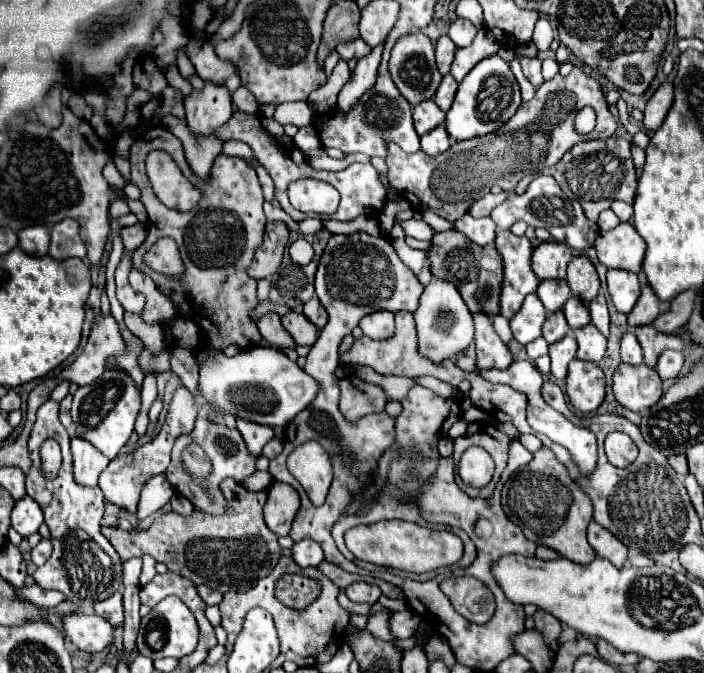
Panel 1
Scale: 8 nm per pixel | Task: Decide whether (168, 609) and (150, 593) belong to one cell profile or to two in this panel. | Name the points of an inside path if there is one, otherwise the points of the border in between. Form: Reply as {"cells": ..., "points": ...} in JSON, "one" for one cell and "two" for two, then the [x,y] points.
{"cells":"two","points":[[152,609],[166,597],[170,595],[178,596],[187,605],[187,608],[193,612],[193,616],[196,618],[200,629]]}

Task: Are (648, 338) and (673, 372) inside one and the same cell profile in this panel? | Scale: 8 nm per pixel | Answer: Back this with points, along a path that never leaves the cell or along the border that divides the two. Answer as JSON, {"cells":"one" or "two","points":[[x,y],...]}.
{"cells":"two","points":[[655,369],[659,356],[665,350],[671,349],[674,351],[682,351]]}

